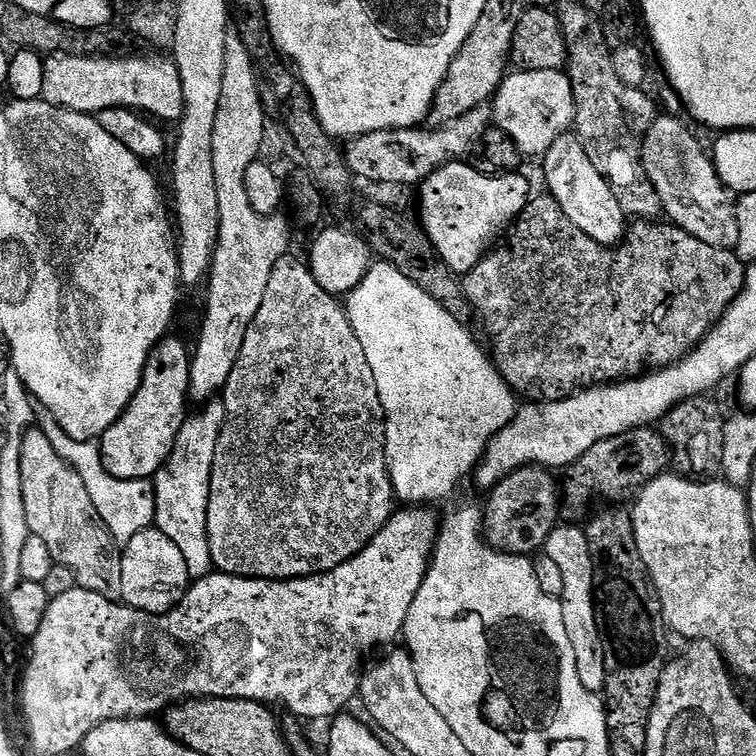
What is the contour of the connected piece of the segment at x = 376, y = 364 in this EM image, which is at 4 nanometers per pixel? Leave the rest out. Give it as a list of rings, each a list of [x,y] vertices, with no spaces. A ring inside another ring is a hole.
[[[373,263],[358,287],[348,293],[346,311],[354,334],[358,334],[362,342],[362,350],[366,350],[366,362],[370,362],[370,370],[374,373],[374,382],[378,386],[378,398],[384,410],[384,453],[395,499],[399,503],[401,500],[401,505],[404,506],[424,506],[432,502],[428,500],[446,499],[467,476],[469,479],[473,475],[476,465],[484,457],[484,451],[488,449],[489,442],[511,422],[518,407],[517,397],[500,377],[500,371],[492,363],[489,353],[476,345],[475,338],[467,332],[469,329],[458,323],[449,312],[442,310],[442,306],[438,306],[438,302],[434,302],[434,298],[430,298],[426,290],[414,286],[414,282],[410,282],[410,278],[406,278],[406,274],[399,272],[393,264]]]

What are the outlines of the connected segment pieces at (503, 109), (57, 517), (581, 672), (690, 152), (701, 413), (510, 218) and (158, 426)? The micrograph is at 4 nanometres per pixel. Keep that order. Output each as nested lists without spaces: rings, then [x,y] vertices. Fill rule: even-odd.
[[[516,70],[505,75],[491,101],[490,116],[495,127],[502,129],[525,157],[543,157],[556,139],[565,135],[576,122],[574,90],[567,71]]]
[[[28,430],[23,435],[21,444],[21,480],[22,501],[26,508],[26,522],[31,535],[42,538],[50,550],[53,561],[67,570],[72,570],[79,587],[90,590],[94,594],[102,594],[106,598],[116,600],[122,590],[122,555],[116,539],[106,530],[98,510],[94,510],[94,502],[90,502],[90,494],[86,494],[86,485],[80,475],[75,472],[68,461],[58,458],[54,446],[50,446],[50,438],[46,438],[43,430]]]
[[[558,526],[544,543],[542,552],[559,566],[562,573],[562,594],[558,599],[562,606],[562,622],[566,622],[566,638],[570,638],[570,646],[574,649],[574,666],[578,666],[578,678],[582,678],[582,686],[586,686],[586,690],[603,693],[606,666],[594,610],[594,562],[590,562],[590,542],[584,528]]]
[[[672,114],[657,115],[640,147],[640,161],[658,194],[663,215],[686,234],[698,238],[698,242],[735,249],[738,218],[733,201],[728,201],[730,192],[719,180],[713,157],[704,153],[691,130],[676,119]]]
[[[707,395],[694,396],[675,404],[658,422],[658,431],[668,443],[670,464],[681,476],[712,478],[720,472],[722,438],[726,412],[723,412]]]
[[[468,162],[442,166],[430,173],[418,188],[418,220],[422,231],[442,263],[457,274],[467,274],[478,266],[489,249],[515,224],[530,199],[528,180],[519,171],[489,174],[464,163]]]
[[[175,334],[165,336],[150,350],[132,401],[98,440],[100,458],[111,476],[123,480],[152,480],[166,462],[174,447],[175,435],[190,410],[188,387],[191,369],[189,345],[187,348]]]

